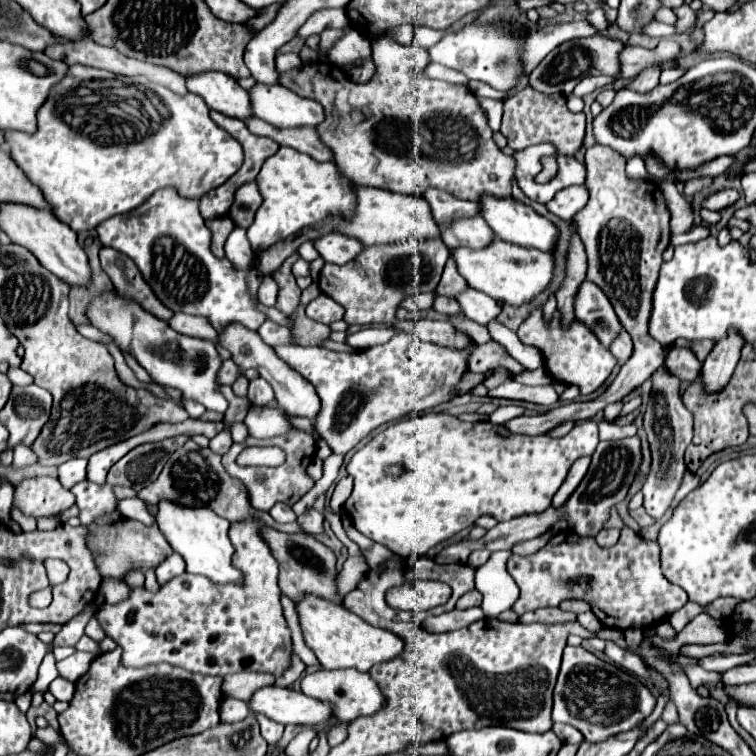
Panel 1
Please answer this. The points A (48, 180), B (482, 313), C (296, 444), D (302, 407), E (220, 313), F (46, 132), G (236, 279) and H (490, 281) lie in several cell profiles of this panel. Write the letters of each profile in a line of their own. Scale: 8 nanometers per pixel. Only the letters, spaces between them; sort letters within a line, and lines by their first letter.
A F
B
C
D
E G
H

